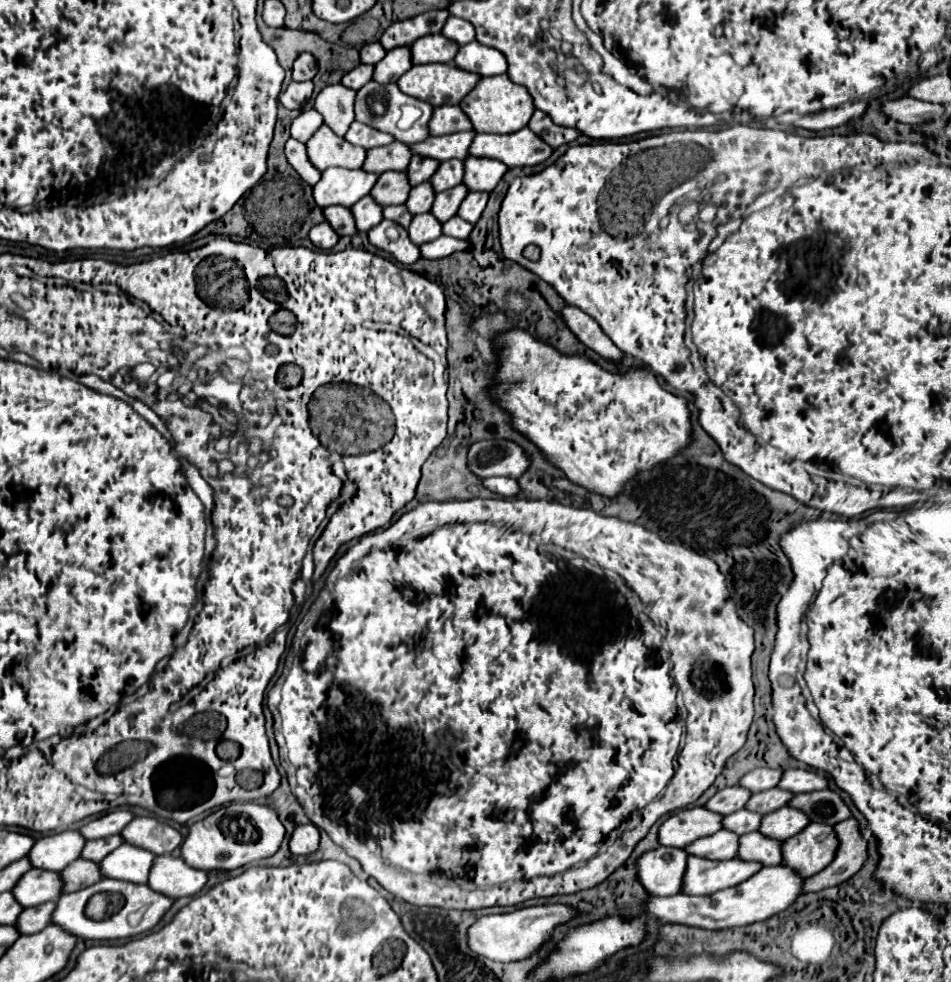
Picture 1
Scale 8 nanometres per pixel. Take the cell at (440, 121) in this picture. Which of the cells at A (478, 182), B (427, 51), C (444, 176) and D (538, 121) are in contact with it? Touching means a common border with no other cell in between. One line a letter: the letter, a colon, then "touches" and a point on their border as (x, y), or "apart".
A: apart
B: apart
C: apart
D: apart

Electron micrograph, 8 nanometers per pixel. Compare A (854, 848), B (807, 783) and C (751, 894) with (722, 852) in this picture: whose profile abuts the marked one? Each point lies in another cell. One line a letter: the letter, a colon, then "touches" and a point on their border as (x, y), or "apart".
A: apart
B: apart
C: apart

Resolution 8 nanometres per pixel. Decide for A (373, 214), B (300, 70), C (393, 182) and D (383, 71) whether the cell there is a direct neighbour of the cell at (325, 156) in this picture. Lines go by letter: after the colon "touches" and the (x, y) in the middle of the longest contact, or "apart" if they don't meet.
A: apart
B: apart
C: apart
D: apart

